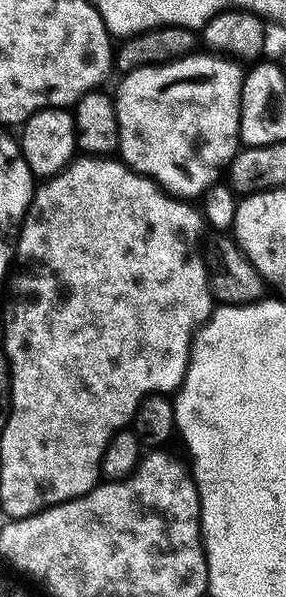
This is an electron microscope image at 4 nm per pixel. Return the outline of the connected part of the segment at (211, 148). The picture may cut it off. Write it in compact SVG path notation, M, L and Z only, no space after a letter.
M194 52L177 58L173 62L164 62L161 66L144 66L138 70L130 70L117 86L115 105L117 107L117 127L119 128L119 158L137 174L153 179L162 190L182 199L197 200L205 191L222 177L223 171L228 167L229 161L236 156L241 137L241 86L245 83L245 74L241 70L242 63L230 60L225 56L218 56L213 52Z

